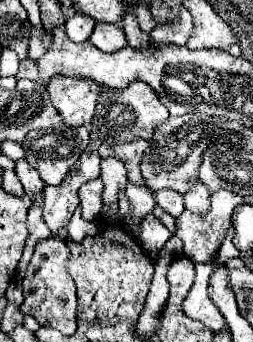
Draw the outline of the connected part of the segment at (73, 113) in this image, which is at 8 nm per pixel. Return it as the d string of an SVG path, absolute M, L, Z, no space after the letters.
M55 75L55 79L47 83L51 105L71 127L81 127L91 123L99 89L101 87L91 79L77 79L63 75Z

